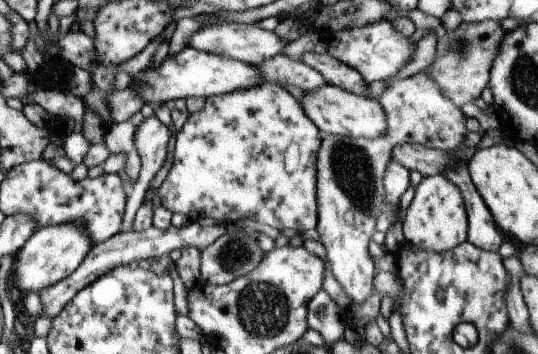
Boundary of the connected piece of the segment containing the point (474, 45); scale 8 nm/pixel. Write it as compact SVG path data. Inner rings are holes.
M485 20L477 24L461 22L455 30L445 32L435 44L435 60L423 71L429 80L435 80L445 94L461 109L463 104L473 103L484 88L488 87L488 75L503 42L505 30L495 21Z

